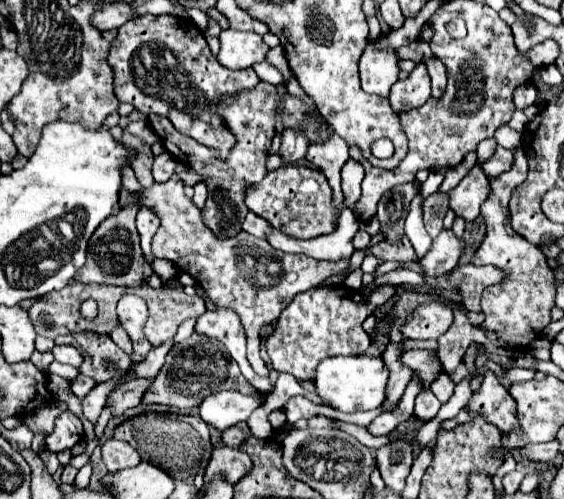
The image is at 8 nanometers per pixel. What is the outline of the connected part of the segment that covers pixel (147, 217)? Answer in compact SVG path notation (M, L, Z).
M141 208L137 214L137 230L141 236L141 250L147 260L151 260L151 238L157 232L157 228L159 228L157 216L151 210Z

